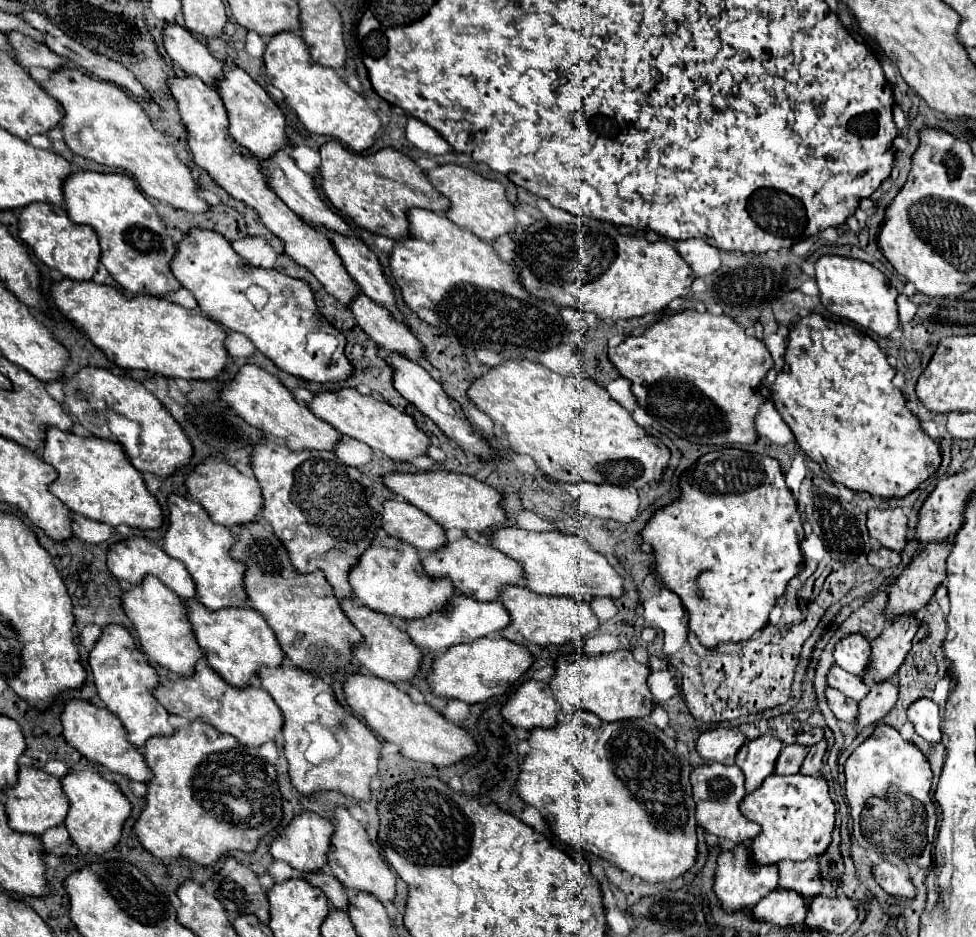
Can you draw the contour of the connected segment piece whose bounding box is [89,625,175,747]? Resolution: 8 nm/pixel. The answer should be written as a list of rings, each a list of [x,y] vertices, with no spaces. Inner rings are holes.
[[[109,625],[103,629],[101,639],[89,653],[89,665],[93,671],[93,681],[97,687],[97,695],[107,705],[111,713],[115,713],[129,733],[129,741],[135,747],[143,747],[147,739],[157,735],[171,735],[175,729],[169,725],[169,713],[163,705],[153,697],[153,689],[161,685],[157,671],[149,665],[147,657],[137,651],[137,643],[131,633],[121,625]]]

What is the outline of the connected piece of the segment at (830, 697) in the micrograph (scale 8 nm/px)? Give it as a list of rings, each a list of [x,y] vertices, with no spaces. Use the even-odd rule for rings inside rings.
[[[827,687],[827,701],[831,705],[831,711],[835,713],[837,719],[841,721],[847,721],[847,723],[853,723],[859,715],[859,703],[855,703],[853,699],[847,699],[841,691],[835,691],[831,687]]]

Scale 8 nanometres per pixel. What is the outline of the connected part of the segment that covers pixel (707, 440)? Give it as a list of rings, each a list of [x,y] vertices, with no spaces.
[[[681,311],[663,317],[647,327],[641,337],[629,335],[619,347],[609,349],[609,359],[619,373],[631,381],[631,391],[639,405],[677,437],[699,445],[751,445],[757,441],[755,415],[767,401],[761,393],[761,385],[773,367],[773,359],[763,341],[747,335],[731,317],[697,311]]]

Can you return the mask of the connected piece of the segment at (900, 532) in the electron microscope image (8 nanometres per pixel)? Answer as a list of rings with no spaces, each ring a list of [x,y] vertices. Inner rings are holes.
[[[899,507],[897,509],[871,509],[867,515],[867,529],[869,529],[869,535],[881,543],[881,547],[903,551],[907,545],[907,515]]]

